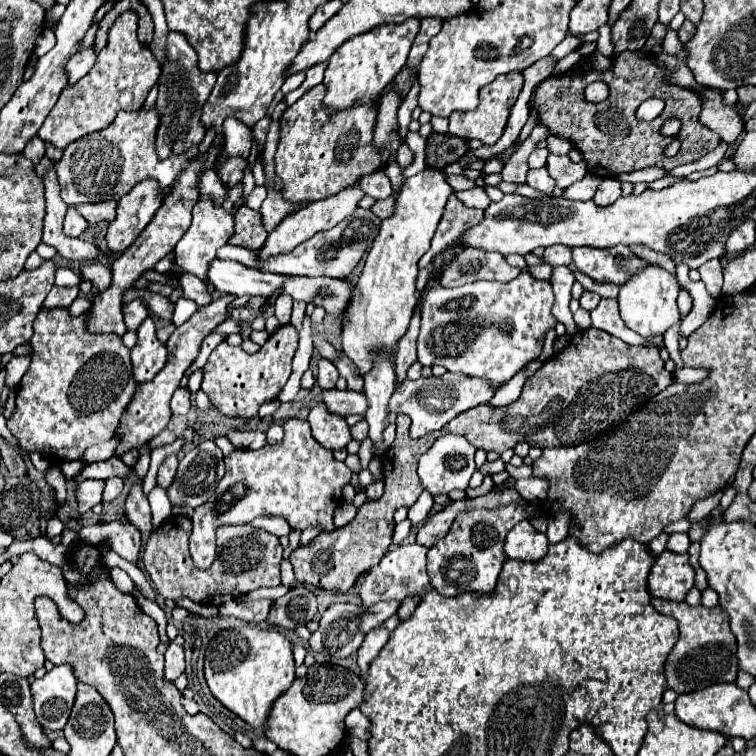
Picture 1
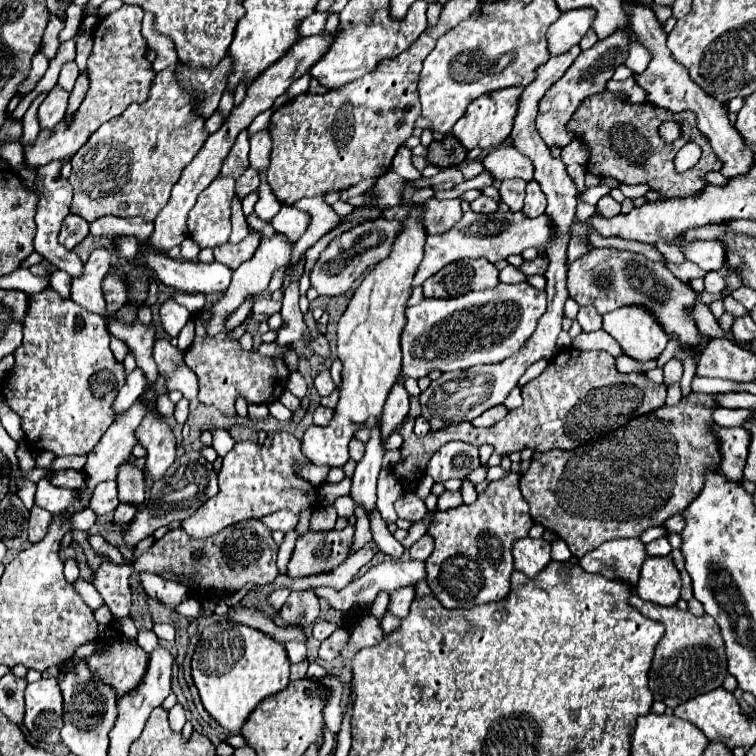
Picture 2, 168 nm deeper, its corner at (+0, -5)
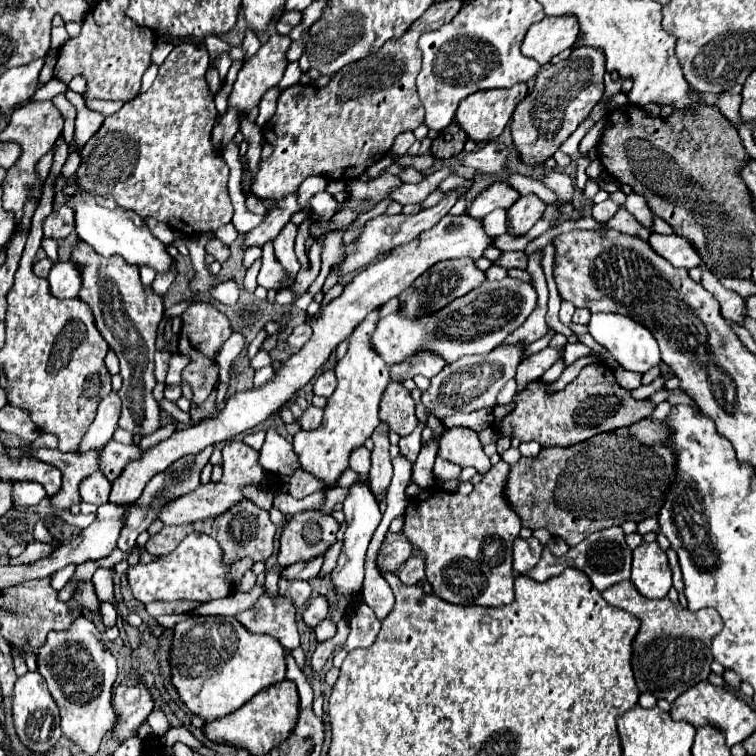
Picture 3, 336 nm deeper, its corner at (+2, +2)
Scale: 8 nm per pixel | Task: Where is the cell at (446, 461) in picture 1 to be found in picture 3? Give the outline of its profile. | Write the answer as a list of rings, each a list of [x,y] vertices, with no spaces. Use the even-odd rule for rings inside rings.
[[[453,427],[443,435],[439,449],[437,449],[437,455],[445,461],[459,465],[459,467],[471,465],[481,475],[485,471],[489,471],[489,467],[491,467],[491,461],[483,453],[483,447],[479,443],[477,433],[471,429],[463,429],[463,427]]]

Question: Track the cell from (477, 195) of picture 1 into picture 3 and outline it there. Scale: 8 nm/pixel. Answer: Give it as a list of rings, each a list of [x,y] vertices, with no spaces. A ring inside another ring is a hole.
[[[497,181],[473,199],[473,203],[469,207],[469,215],[471,217],[485,217],[497,207],[509,209],[517,199],[519,199],[519,193],[515,189],[511,189],[507,183]]]

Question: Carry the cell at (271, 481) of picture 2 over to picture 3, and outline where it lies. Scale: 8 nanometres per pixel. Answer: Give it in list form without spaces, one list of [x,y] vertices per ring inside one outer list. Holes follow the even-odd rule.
[[[231,439],[225,443],[221,453],[223,453],[223,467],[225,467],[223,479],[217,483],[209,481],[207,485],[201,485],[201,489],[195,489],[193,493],[167,503],[159,515],[165,525],[189,525],[195,521],[217,517],[217,515],[225,513],[227,509],[231,509],[231,505],[245,499],[243,487],[247,487],[247,485],[255,485],[261,491],[269,491],[269,489],[277,487],[277,475],[263,469],[263,465],[259,463],[259,451],[257,449],[245,445],[239,439]]]

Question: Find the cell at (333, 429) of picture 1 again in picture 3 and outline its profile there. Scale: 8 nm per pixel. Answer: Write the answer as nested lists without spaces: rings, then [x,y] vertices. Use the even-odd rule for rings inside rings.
[[[373,309],[347,337],[349,349],[347,355],[335,365],[338,382],[333,395],[327,400],[327,419],[323,425],[313,431],[299,431],[293,437],[293,447],[299,455],[303,471],[323,479],[327,487],[333,487],[337,477],[349,467],[351,449],[363,445],[381,421],[379,404],[385,387],[391,383],[391,373],[389,365],[375,353],[375,349],[371,349],[371,333],[375,331],[375,323],[379,323],[379,311],[381,309]]]

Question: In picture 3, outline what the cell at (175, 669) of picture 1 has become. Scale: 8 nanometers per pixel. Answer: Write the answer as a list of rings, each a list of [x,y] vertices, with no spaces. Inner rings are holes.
[[[137,669],[129,671],[121,685],[117,685],[113,705],[117,713],[113,739],[117,743],[125,743],[127,739],[137,735],[139,727],[147,721],[149,713],[153,711],[151,687],[143,683]]]

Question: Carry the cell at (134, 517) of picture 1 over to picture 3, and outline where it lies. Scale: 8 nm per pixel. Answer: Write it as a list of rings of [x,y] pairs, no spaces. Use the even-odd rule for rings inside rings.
[[[109,441],[105,445],[105,449],[101,451],[101,471],[109,481],[115,481],[115,477],[119,477],[119,473],[123,473],[123,469],[141,457],[141,449],[137,445],[123,445],[117,441]]]

